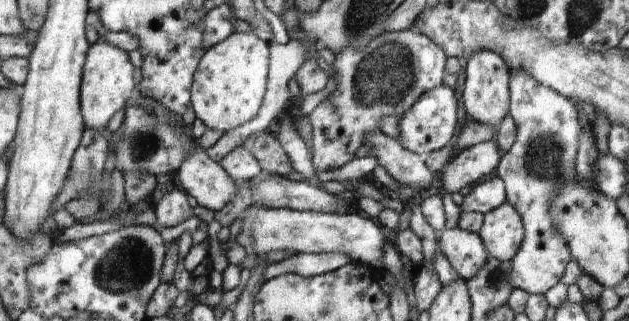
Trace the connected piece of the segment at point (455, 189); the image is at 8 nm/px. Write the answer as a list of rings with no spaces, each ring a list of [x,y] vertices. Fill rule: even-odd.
[[[495,140],[478,143],[456,152],[444,167],[438,179],[448,194],[459,193],[465,186],[479,182],[483,176],[495,172],[499,152]]]

